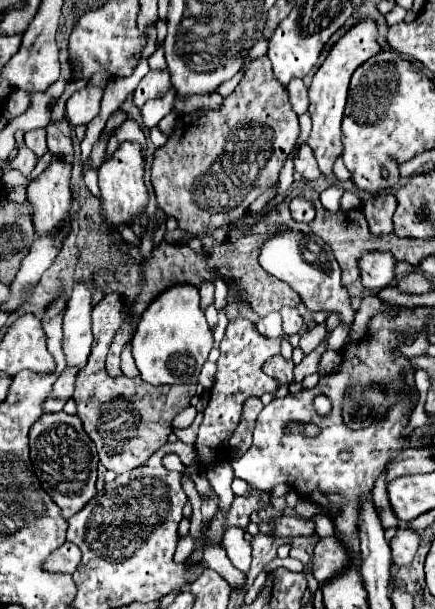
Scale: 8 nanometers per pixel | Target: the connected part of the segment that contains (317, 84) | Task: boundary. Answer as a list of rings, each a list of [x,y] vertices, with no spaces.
[[[371,19],[361,21],[335,43],[335,47],[329,51],[327,59],[323,61],[323,65],[313,75],[313,81],[309,85],[309,101],[311,101],[309,115],[313,121],[313,129],[307,139],[307,145],[311,145],[315,159],[319,163],[319,169],[325,176],[333,173],[333,163],[341,155],[341,149],[343,149],[341,147],[341,119],[343,119],[343,109],[345,109],[345,101],[347,101],[349,79],[361,63],[365,63],[369,57],[373,57],[377,53],[379,53],[377,25]]]

